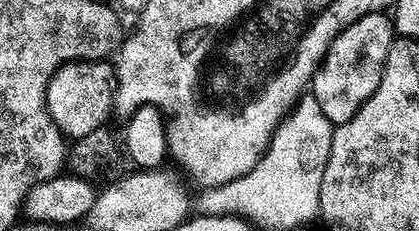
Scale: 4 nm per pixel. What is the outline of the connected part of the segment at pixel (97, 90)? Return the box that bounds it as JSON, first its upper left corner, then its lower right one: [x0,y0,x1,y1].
[46,60,116,139]

